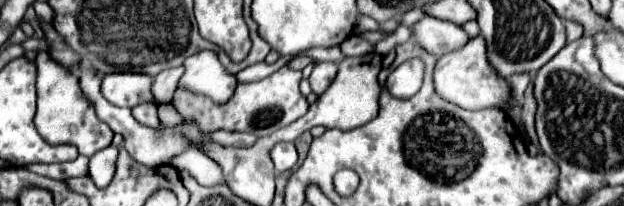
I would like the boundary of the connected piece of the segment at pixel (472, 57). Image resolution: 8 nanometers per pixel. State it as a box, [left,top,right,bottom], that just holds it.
[434,36,510,110]

